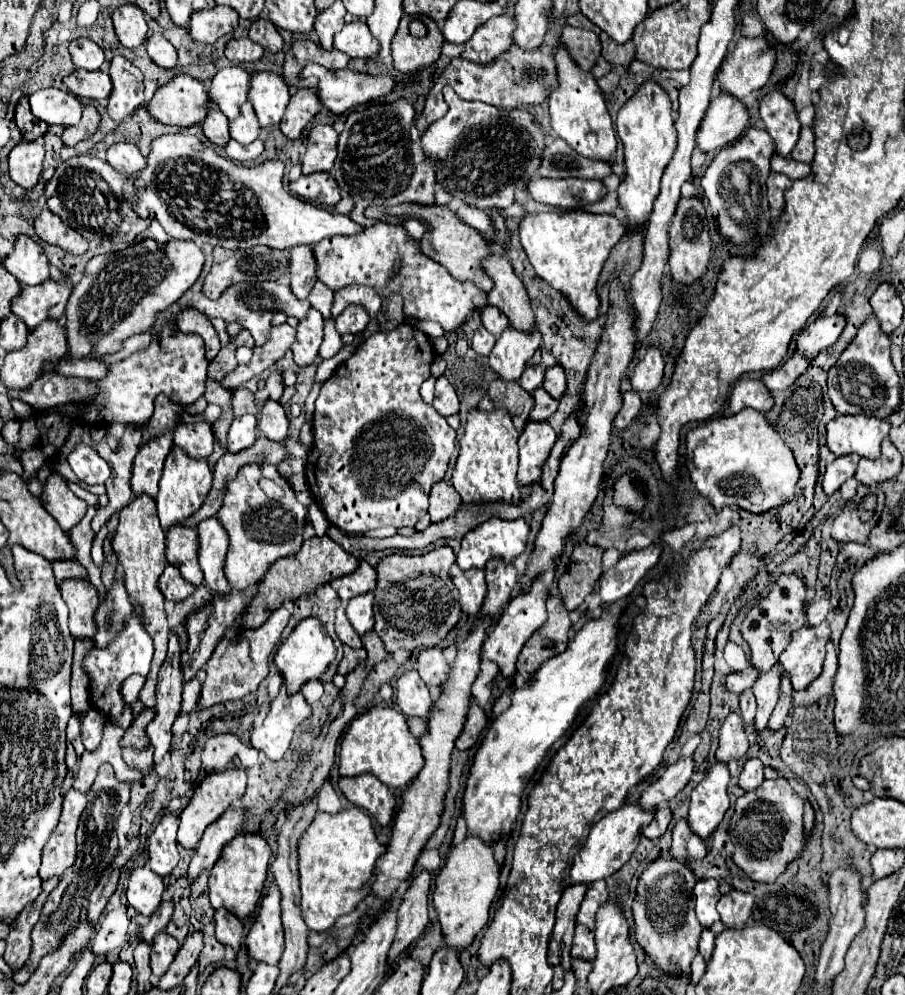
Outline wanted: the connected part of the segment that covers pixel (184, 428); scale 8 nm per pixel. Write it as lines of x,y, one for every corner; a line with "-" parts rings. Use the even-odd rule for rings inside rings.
207,422
175,426
173,438
193,458
207,458
213,452
213,428

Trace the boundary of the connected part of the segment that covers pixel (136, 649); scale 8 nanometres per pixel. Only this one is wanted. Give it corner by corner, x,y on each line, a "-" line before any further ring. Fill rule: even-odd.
131,612
127,618
123,618
121,632
105,648
93,646
85,654
85,658
83,658
83,672
89,676
91,706
95,710
99,710
109,720
119,718
123,714
123,708
125,708
125,702
123,702
123,696
121,696
121,684
123,684
123,680
129,678
131,674
147,676
151,658
153,658
151,638
145,632
139,616
135,612

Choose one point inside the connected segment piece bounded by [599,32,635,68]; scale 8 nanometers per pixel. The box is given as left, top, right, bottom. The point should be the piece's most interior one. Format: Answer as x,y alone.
621,54

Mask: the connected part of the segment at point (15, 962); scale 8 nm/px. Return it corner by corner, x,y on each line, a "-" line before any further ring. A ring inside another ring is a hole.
51,878
43,882
43,892
39,898
35,898
31,904
27,904
27,908
23,908
23,912
15,918
15,922
11,924
11,932
5,938
7,942
7,950
5,950
5,962
9,964
11,970
19,970
23,968
23,964
29,958
31,952
31,930
35,926
35,922
39,920
39,912
47,900
47,896
51,894
51,890
59,884
61,878

